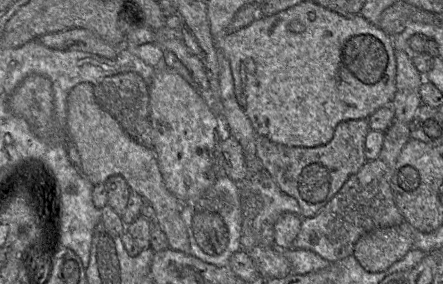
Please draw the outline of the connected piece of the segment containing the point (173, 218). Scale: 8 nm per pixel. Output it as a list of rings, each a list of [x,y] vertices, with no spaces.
[[[90,83],[78,84],[68,96],[67,140],[75,145],[82,173],[89,182],[97,185],[105,183],[111,176],[122,176],[131,191],[153,206],[157,223],[166,235],[169,248],[191,254],[186,226],[181,217],[182,203],[167,189],[153,149],[131,138],[116,119],[99,105],[94,96],[94,85]]]

